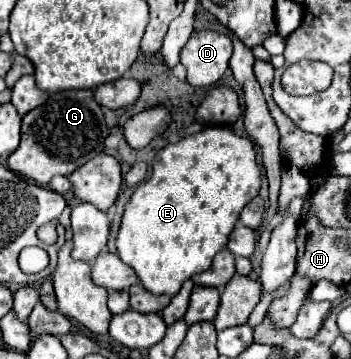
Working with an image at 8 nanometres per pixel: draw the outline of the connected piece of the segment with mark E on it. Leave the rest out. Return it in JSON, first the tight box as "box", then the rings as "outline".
{"box":[116,126,260,296],"outline":[[[206,126],[202,132],[164,146],[152,164],[152,174],[144,180],[126,204],[120,232],[116,236],[118,256],[134,268],[144,288],[152,294],[174,296],[184,280],[210,268],[212,258],[226,248],[228,236],[240,218],[242,208],[258,196],[260,168],[256,164],[254,142],[234,134],[226,126]]]}

